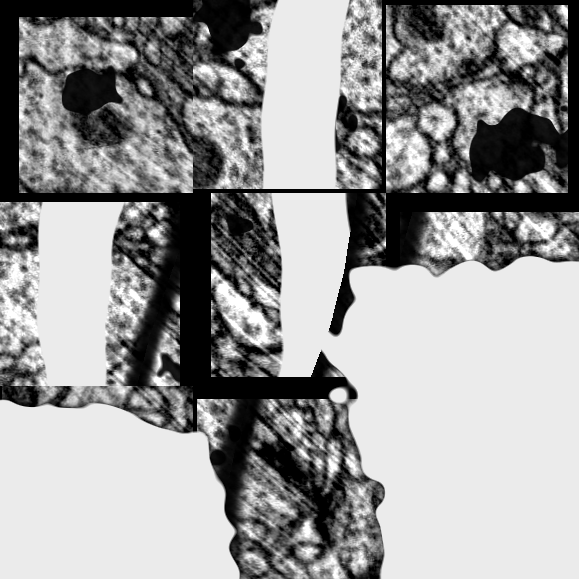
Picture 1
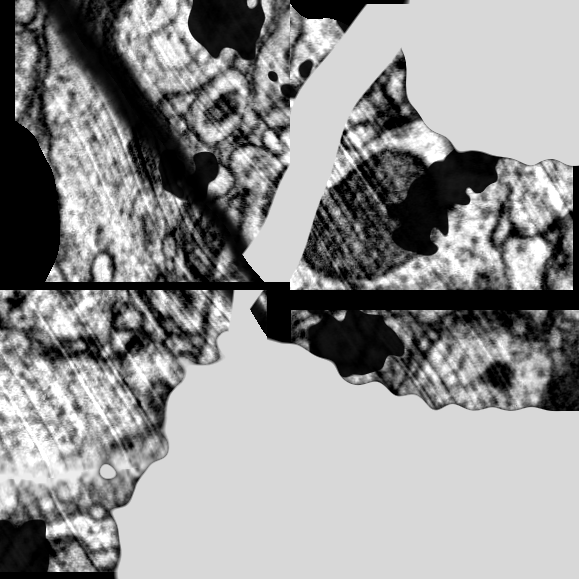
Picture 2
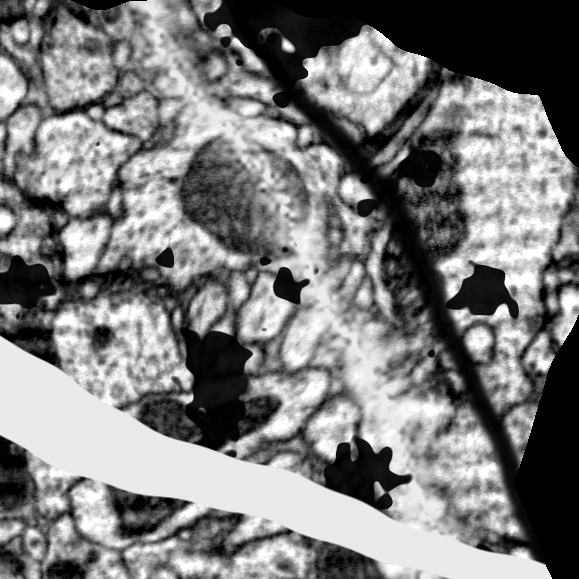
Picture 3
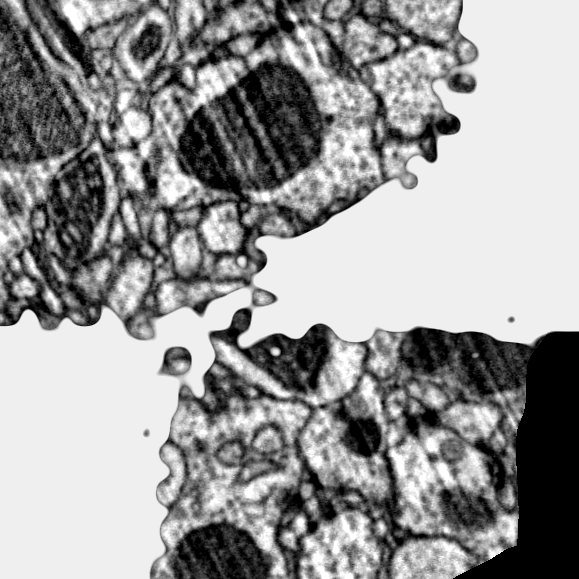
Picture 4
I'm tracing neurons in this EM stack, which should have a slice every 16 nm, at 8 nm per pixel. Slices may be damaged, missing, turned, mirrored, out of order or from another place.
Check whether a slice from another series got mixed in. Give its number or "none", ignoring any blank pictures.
1

